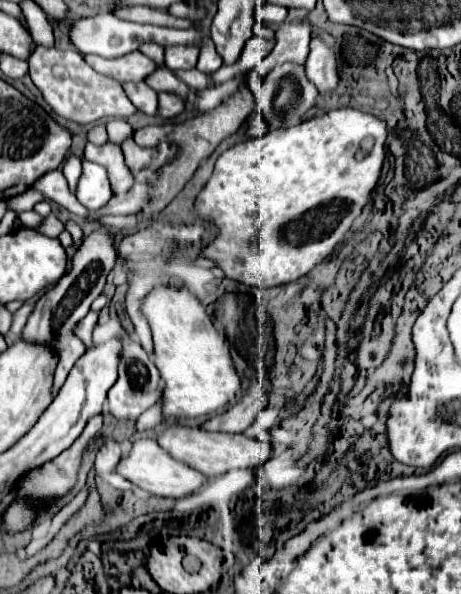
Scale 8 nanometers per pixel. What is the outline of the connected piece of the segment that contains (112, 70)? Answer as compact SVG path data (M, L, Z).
M132 51L132 53L126 53L124 57L114 57L114 59L104 59L100 55L84 55L84 59L94 71L106 77L112 77L120 83L144 81L148 75L152 75L158 69L156 61L142 55L140 51Z

